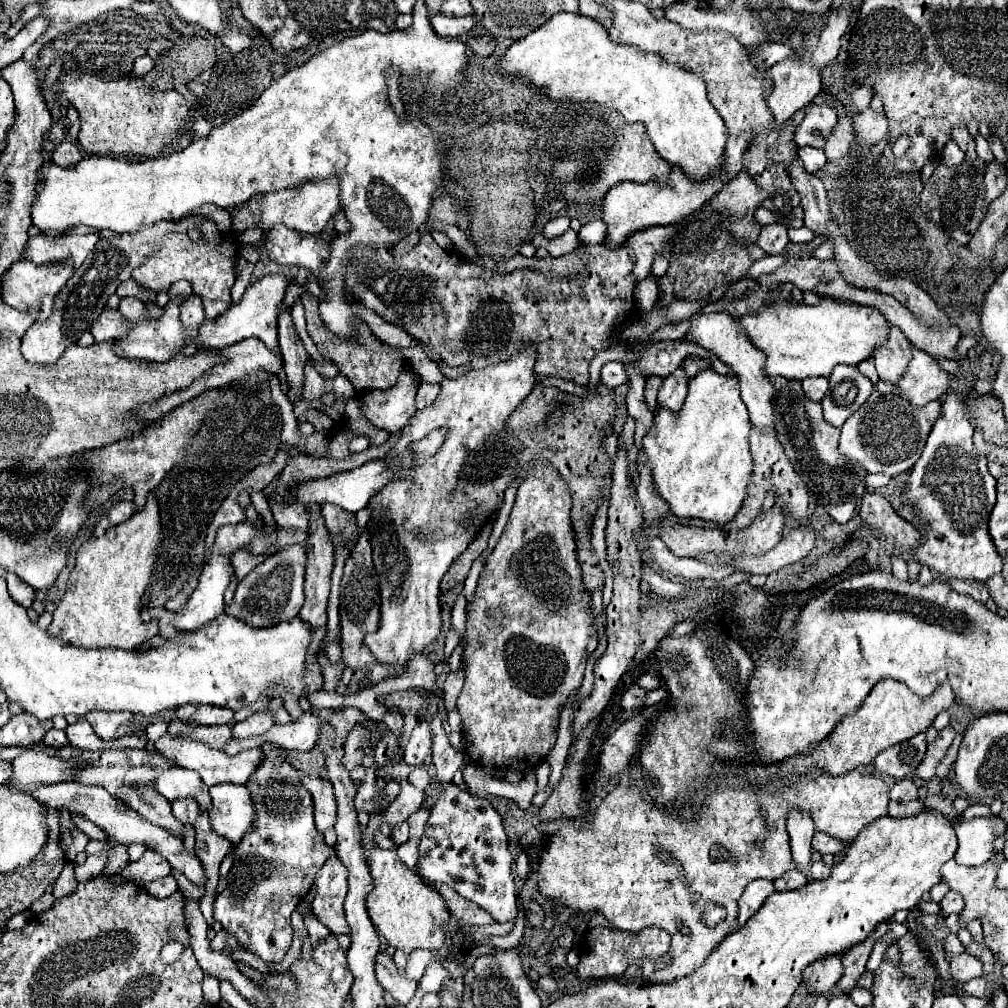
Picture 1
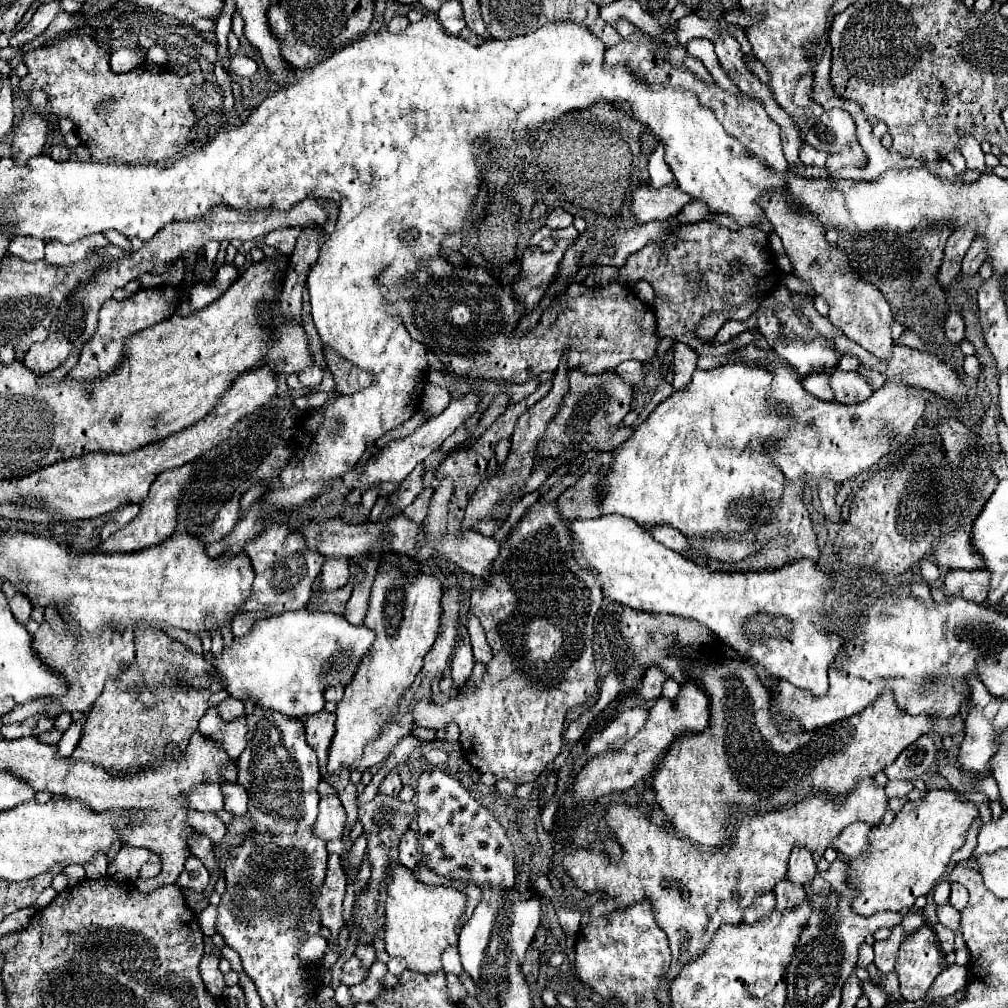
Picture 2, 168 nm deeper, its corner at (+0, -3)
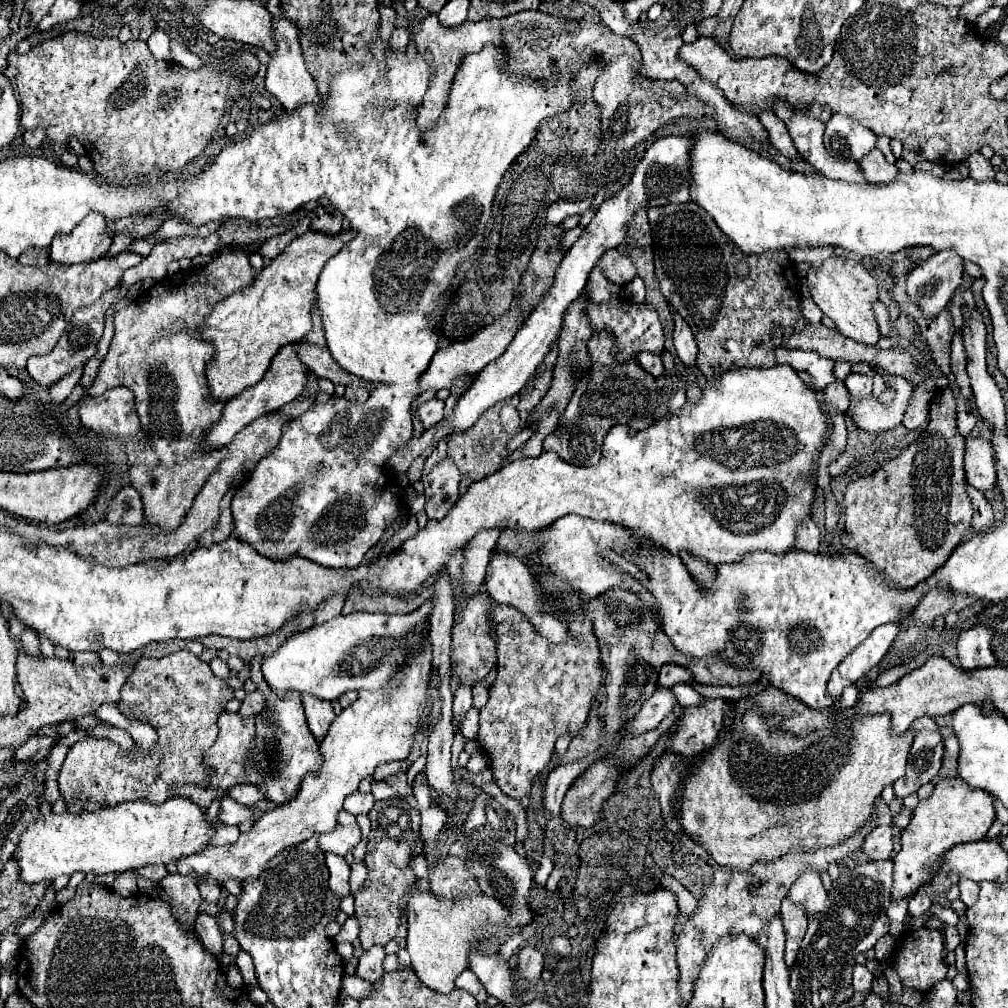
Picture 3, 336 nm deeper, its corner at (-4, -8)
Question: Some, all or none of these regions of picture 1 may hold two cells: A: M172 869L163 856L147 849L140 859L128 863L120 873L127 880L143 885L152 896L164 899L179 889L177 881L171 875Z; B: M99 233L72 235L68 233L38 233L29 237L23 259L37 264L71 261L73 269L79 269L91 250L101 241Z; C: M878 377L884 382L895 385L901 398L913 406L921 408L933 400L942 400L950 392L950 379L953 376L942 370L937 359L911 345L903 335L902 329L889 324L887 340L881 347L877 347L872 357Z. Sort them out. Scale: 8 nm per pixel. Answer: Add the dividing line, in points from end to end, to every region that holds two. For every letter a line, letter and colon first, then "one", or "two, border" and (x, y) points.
A: two, border (170, 875), (148, 881), (143, 885)
B: one
C: two, border (911, 345), (910, 359), (895, 385)

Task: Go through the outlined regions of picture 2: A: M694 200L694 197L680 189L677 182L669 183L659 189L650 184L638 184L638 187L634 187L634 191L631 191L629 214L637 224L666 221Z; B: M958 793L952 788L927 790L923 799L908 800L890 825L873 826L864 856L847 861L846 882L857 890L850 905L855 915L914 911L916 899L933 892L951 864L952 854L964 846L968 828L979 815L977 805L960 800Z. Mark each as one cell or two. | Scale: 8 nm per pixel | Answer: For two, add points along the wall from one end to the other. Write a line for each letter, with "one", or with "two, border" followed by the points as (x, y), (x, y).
A: one
B: one

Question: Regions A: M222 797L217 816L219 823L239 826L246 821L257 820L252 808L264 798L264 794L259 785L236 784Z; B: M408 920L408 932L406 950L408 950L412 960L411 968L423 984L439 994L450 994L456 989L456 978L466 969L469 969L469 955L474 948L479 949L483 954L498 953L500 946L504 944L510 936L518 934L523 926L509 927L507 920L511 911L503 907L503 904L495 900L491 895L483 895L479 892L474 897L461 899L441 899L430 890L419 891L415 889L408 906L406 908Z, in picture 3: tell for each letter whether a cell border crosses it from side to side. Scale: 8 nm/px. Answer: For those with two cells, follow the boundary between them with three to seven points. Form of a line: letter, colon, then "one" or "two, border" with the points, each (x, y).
A: two, border (226, 795), (244, 805), (252, 807)
B: one

